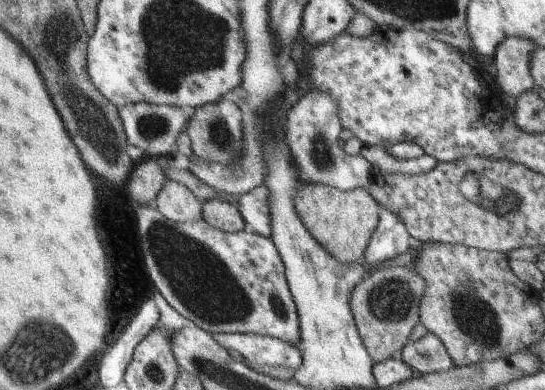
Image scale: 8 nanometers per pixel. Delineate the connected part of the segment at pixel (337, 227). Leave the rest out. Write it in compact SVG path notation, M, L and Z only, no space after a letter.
M304 182L296 191L296 200L298 208L298 218L304 220L306 228L312 232L312 235L322 246L334 254L340 262L361 262L365 256L365 250L372 240L373 233L376 232L378 221L381 216L381 206L376 202L376 198L370 194L365 187L352 188L352 190L338 190L326 184L312 184Z

